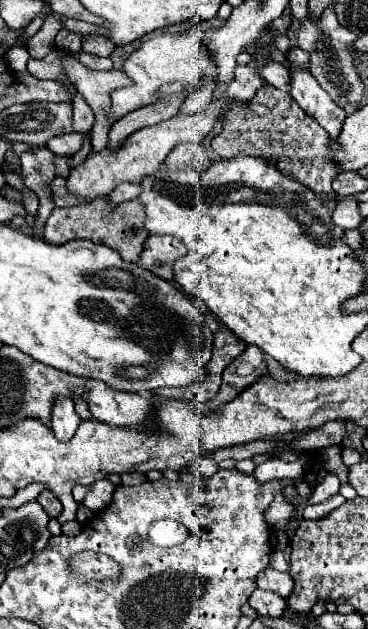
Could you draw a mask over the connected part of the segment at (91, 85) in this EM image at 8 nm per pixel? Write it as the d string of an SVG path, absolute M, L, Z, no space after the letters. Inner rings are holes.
M73 55L61 57L61 63L65 67L65 75L71 79L71 83L77 87L77 91L85 97L85 101L91 105L95 113L95 125L91 129L91 145L93 151L101 151L107 147L107 133L111 129L111 91L119 87L127 87L131 79L123 75L123 71L111 69L111 71L93 71L81 65L73 59Z

